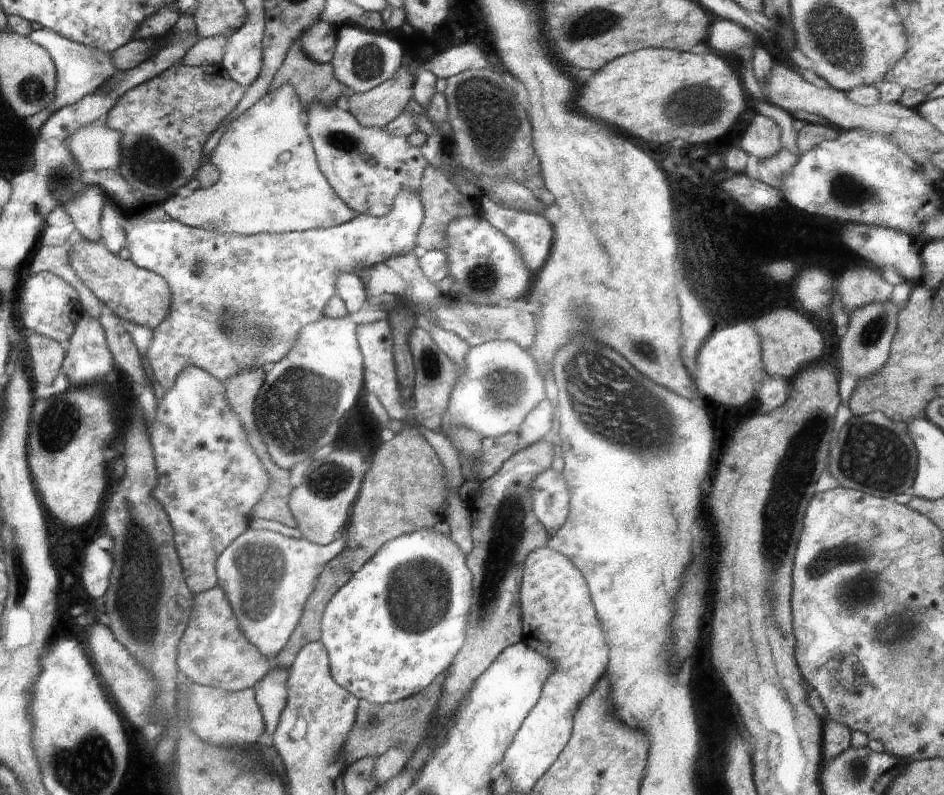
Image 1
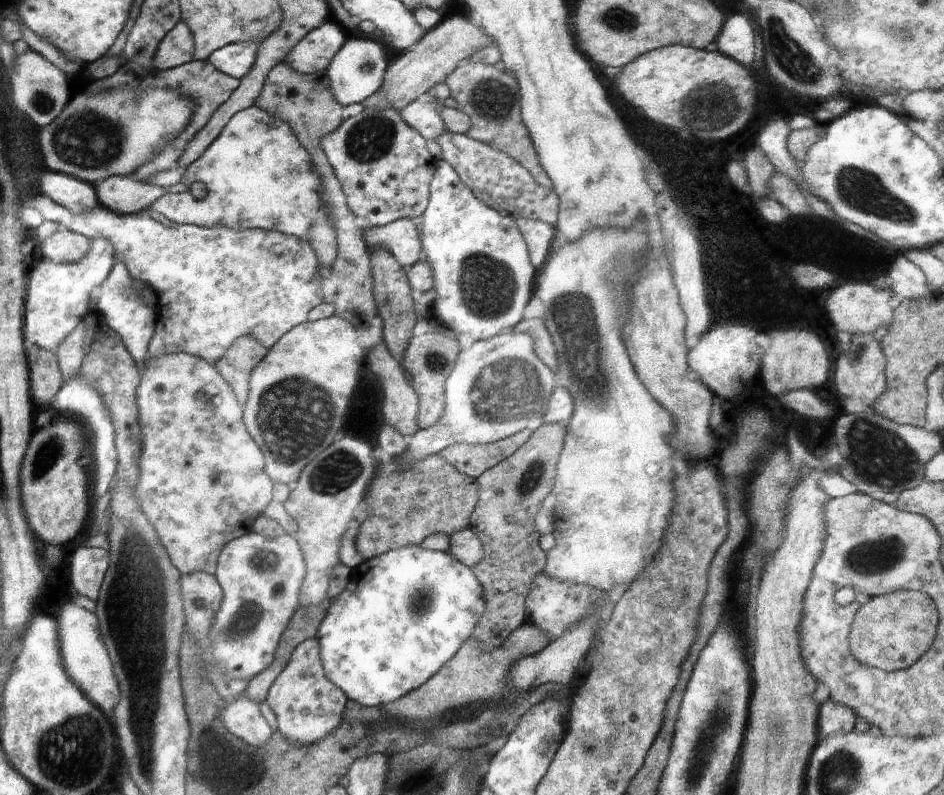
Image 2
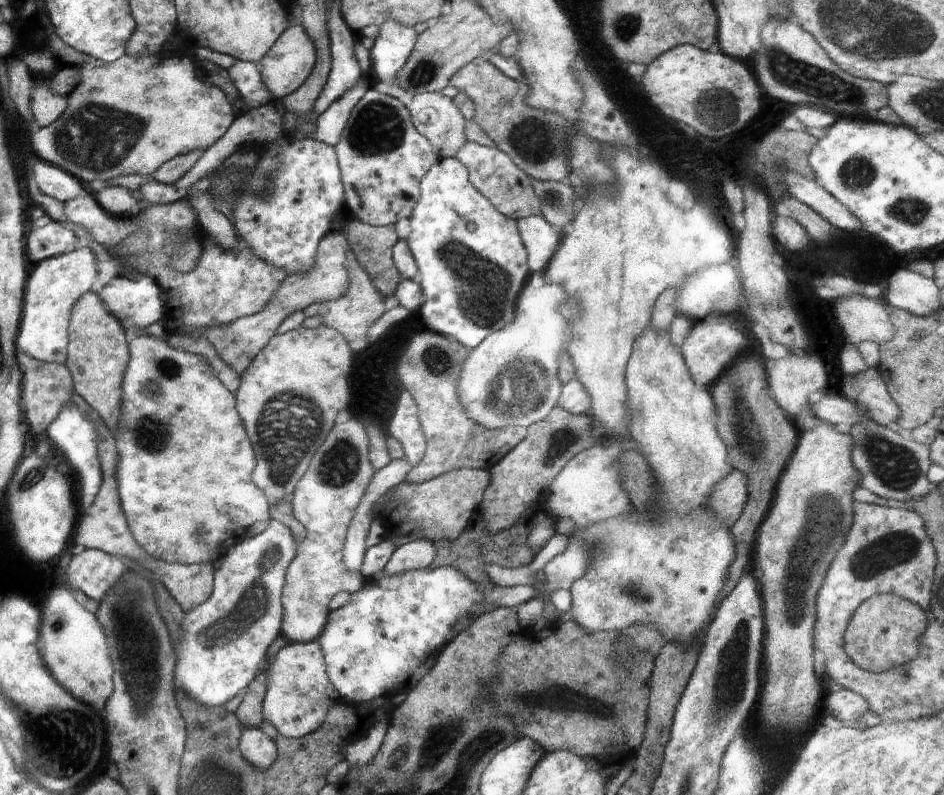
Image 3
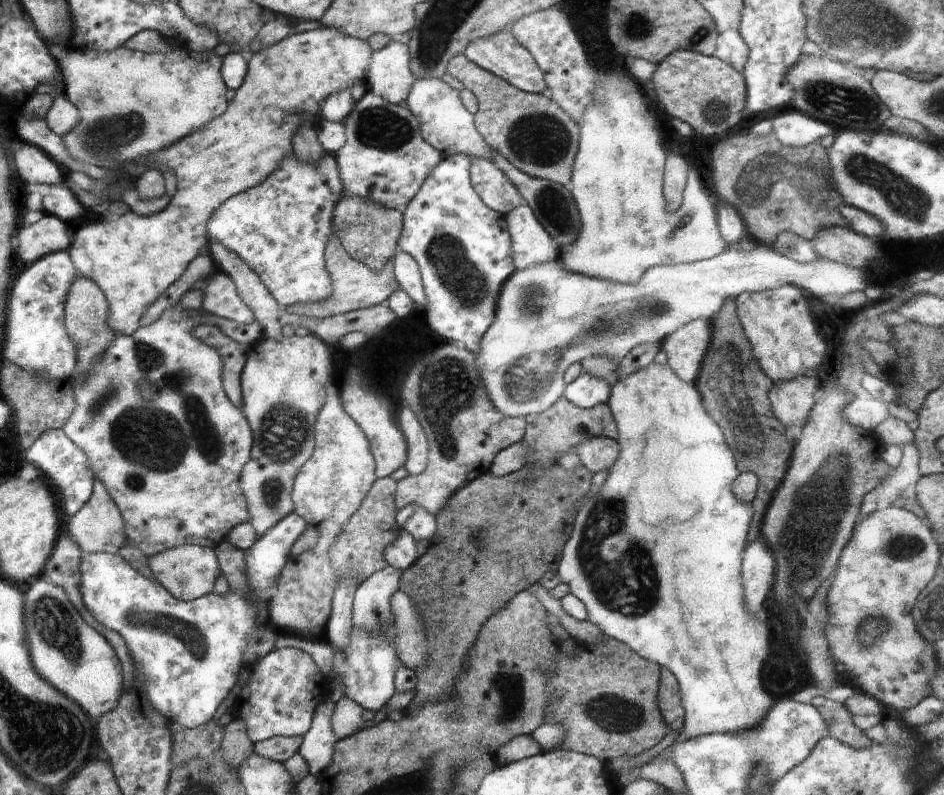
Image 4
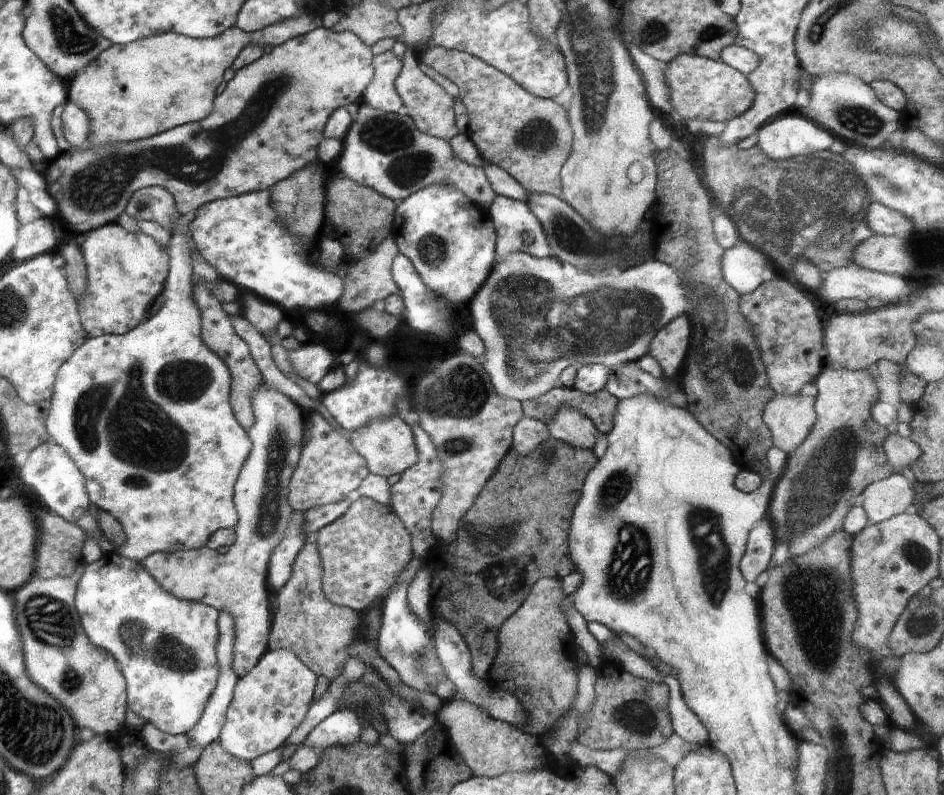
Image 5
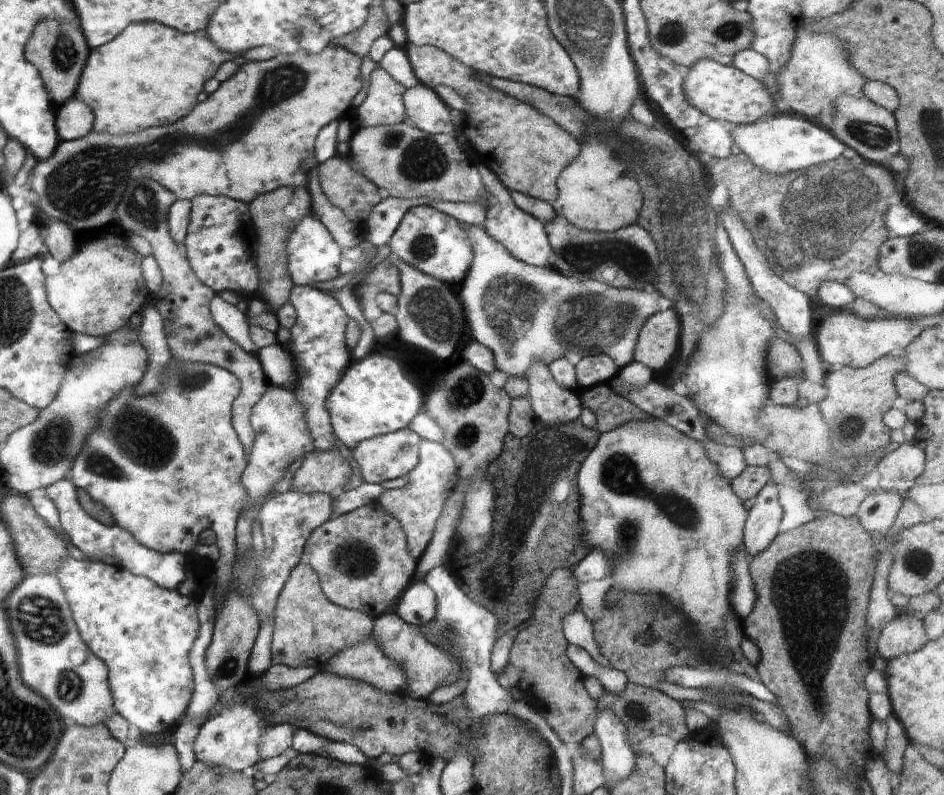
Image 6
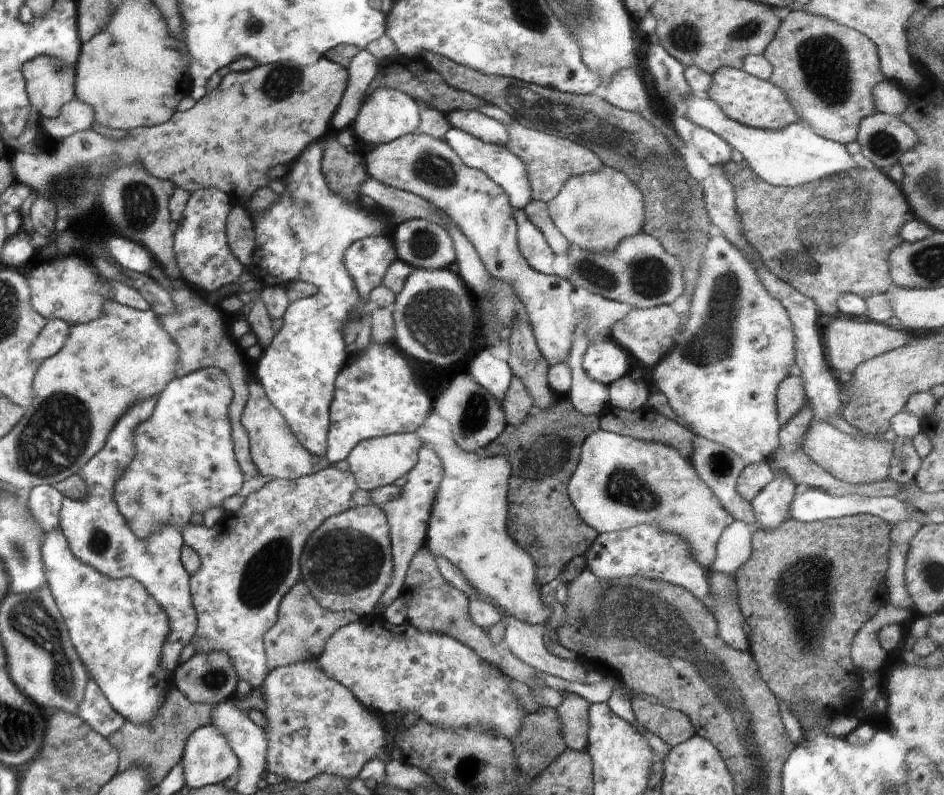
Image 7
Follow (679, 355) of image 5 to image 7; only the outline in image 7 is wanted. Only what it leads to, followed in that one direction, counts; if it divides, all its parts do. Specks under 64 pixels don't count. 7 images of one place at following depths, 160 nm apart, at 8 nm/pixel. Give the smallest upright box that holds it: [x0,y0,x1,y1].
[611,305,680,366]

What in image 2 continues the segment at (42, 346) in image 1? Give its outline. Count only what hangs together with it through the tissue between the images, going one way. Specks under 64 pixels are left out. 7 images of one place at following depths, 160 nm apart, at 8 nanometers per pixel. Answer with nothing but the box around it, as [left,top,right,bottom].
[28,345,62,404]

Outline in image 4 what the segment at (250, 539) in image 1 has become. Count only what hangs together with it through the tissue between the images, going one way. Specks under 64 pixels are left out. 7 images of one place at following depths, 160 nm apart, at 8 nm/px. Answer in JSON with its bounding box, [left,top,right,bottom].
[79,511,307,728]

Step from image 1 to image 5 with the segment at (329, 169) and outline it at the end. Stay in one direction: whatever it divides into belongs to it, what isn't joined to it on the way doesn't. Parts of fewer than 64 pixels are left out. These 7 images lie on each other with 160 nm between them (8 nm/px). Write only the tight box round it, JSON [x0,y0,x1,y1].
[339,101,494,208]

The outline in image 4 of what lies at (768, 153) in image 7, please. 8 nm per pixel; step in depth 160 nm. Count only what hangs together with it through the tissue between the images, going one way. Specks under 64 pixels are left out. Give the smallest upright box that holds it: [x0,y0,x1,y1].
[772,112,833,146]

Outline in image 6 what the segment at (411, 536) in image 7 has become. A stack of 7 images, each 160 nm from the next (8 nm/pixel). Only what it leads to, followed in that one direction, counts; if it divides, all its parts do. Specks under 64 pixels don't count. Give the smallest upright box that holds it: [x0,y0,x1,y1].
[378,440,457,560]

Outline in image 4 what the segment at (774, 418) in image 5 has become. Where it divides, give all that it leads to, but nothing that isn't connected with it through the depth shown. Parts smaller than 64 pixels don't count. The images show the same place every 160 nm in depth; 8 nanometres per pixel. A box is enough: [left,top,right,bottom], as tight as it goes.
[768,374,821,431]

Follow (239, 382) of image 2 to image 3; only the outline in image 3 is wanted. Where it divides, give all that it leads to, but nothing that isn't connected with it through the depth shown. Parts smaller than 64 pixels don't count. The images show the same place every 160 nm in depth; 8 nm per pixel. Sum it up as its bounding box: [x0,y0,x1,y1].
[205,230,349,378]

